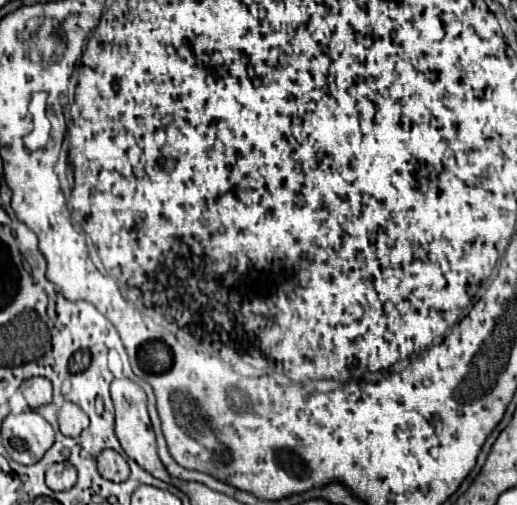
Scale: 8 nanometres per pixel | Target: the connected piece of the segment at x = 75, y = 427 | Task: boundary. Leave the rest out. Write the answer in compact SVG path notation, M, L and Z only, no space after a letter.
M65 402L59 410L59 430L65 436L79 436L89 426L87 414L73 402Z

